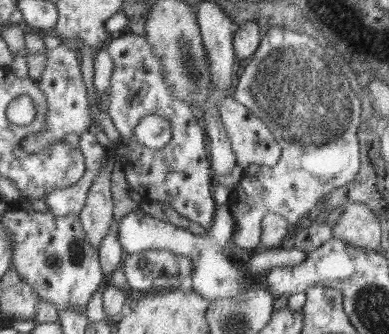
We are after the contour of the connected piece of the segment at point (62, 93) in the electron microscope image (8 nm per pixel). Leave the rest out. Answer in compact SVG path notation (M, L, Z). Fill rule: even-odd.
M24 29L25 47L31 54L45 54L47 57L46 66L41 74L38 84L41 84L42 91L46 92L46 99L50 104L49 125L46 125L44 132L32 134L24 142L25 150L28 153L40 153L44 149L53 146L65 136L79 135L86 132L91 125L90 106L88 106L88 86L84 84L84 72L78 58L78 52L66 48L60 44L55 49L46 48L44 36L46 32L39 30Z

